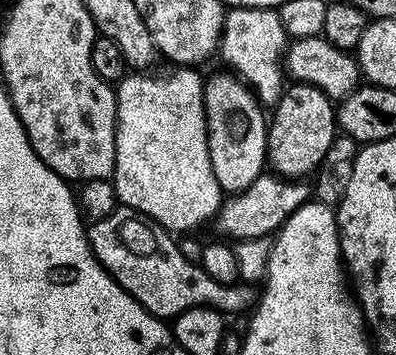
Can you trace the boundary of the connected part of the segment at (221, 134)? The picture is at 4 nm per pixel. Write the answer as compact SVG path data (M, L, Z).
M234 73L215 75L203 85L203 111L207 115L207 148L211 154L213 177L227 193L238 193L264 174L269 119L254 91Z

